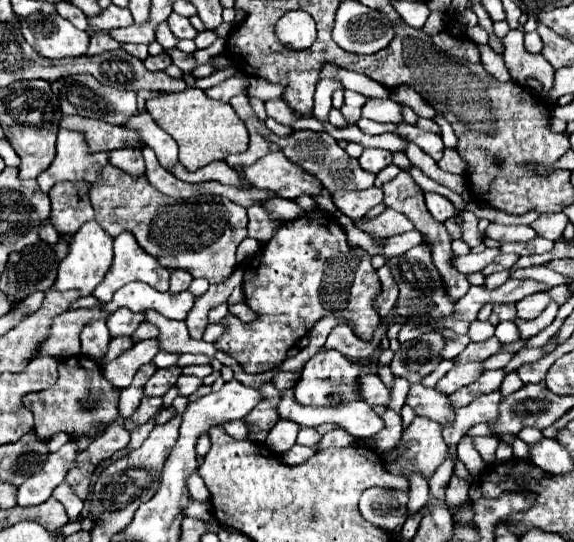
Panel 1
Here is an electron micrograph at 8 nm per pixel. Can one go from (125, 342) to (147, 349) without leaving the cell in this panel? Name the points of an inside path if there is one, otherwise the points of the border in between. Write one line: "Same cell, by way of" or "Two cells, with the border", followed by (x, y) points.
Two cells, with the border (101, 364), (113, 361), (135, 344)

